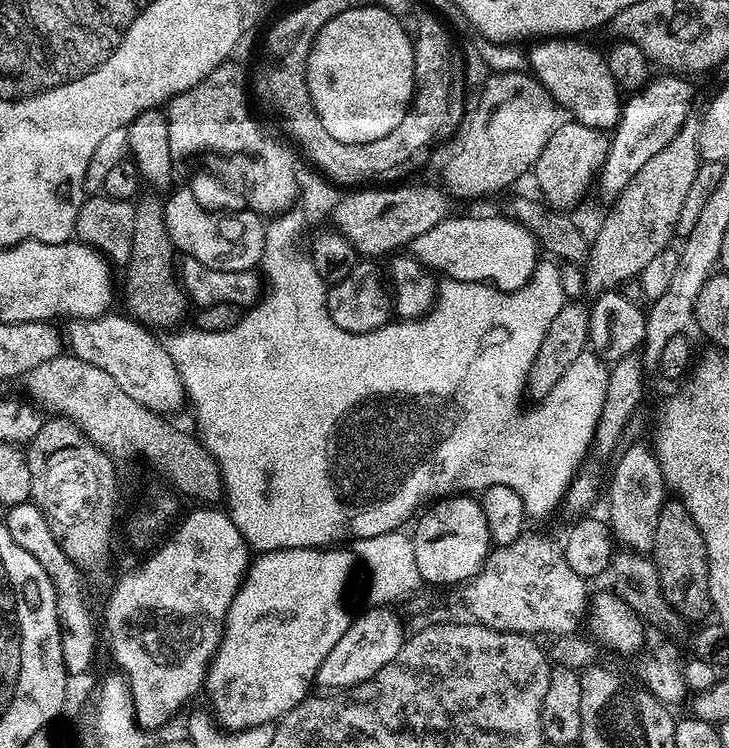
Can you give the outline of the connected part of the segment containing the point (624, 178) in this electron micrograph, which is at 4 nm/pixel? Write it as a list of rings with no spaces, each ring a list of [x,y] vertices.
[[[664,74],[661,80],[655,80],[623,101],[620,120],[610,136],[606,162],[598,173],[600,188],[609,198],[619,196],[634,174],[638,174],[638,170],[642,170],[642,166],[646,166],[646,162],[650,162],[650,158],[662,150],[662,146],[669,144],[680,127],[693,115],[692,84],[688,81],[691,79],[680,74]]]

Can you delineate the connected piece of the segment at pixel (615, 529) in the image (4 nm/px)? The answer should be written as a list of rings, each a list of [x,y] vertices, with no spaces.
[[[634,444],[620,458],[620,465],[612,472],[612,489],[608,492],[608,513],[613,537],[620,540],[625,549],[648,554],[652,551],[654,530],[658,530],[658,518],[666,503],[666,485],[660,472],[660,463],[651,447]]]

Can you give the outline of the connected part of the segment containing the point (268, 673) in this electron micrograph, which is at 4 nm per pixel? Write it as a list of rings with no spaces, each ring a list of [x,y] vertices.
[[[344,546],[261,552],[247,565],[240,588],[222,617],[224,633],[216,653],[213,656],[211,653],[204,677],[203,691],[208,692],[208,700],[212,703],[210,712],[225,729],[258,727],[279,721],[313,691],[326,654],[334,650],[338,638],[346,634],[354,619],[353,613],[348,613],[348,587],[356,568],[358,572],[358,560],[349,549],[348,553],[340,547]]]

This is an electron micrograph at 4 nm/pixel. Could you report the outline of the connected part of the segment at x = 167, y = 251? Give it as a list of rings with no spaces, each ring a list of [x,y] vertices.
[[[141,195],[135,201],[134,234],[130,245],[132,257],[128,260],[128,281],[124,284],[124,304],[128,307],[127,315],[140,324],[151,326],[153,329],[172,330],[187,314],[190,301],[174,271],[174,260],[172,264],[174,249],[163,221],[164,200],[156,196],[143,196]]]

